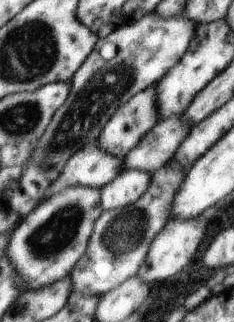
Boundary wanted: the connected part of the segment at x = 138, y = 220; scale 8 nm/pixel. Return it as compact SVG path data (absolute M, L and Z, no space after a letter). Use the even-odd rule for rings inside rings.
M168 163L151 173L151 186L137 202L125 208L104 210L95 225L85 256L70 274L74 280L74 292L81 292L83 296L101 296L138 274L150 253L151 243L173 218L175 196L186 178L181 167Z

